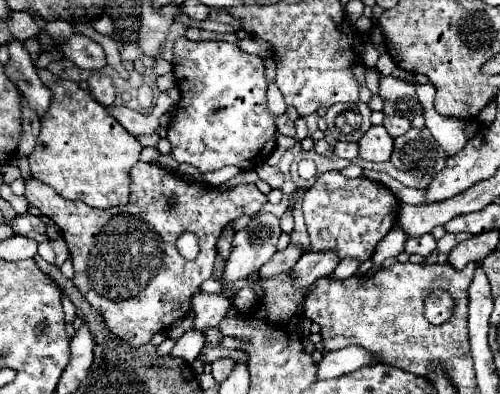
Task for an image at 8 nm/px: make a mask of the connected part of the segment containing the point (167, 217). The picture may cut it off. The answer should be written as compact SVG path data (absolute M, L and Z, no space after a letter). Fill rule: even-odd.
M146 162L134 164L130 176L130 204L114 210L110 218L108 210L66 200L40 180L30 180L24 196L58 224L74 264L72 282L102 314L108 330L132 348L140 348L156 332L166 330L172 322L190 314L192 296L214 272L216 242L224 226L242 214L254 216L268 198L256 184L240 184L232 190L218 192L206 184L184 182L170 170ZM184 232L200 238L200 254L196 260L184 260L176 248L176 240Z

